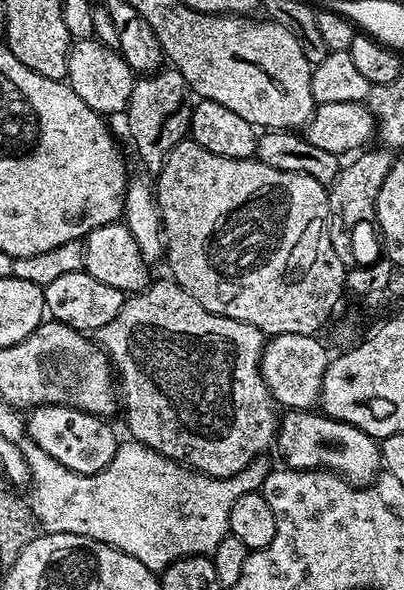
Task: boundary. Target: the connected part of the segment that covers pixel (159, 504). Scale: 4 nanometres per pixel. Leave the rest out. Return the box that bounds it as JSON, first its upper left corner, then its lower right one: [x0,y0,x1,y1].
[23,440,274,572]

